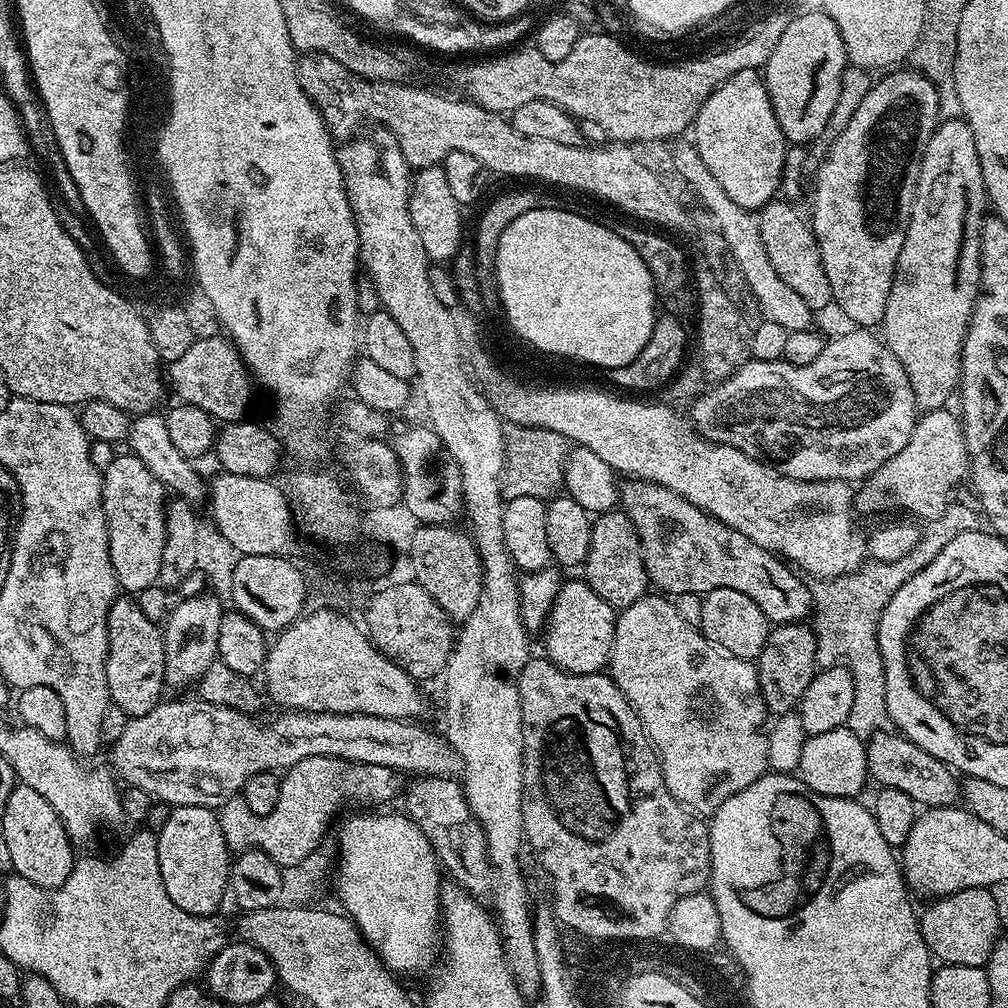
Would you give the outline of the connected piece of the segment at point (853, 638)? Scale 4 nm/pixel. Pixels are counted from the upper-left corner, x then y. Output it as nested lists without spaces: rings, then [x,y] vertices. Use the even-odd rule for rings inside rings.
[[[949,503],[948,509],[923,529],[918,543],[902,558],[865,562],[855,572],[836,576],[833,580],[816,580],[811,585],[814,616],[820,619],[818,652],[823,659],[824,656],[828,659],[825,661],[847,668],[854,678],[854,702],[850,706],[846,726],[861,738],[873,736],[876,732],[890,732],[894,728],[886,710],[886,678],[882,654],[878,650],[878,622],[882,618],[882,610],[886,610],[890,598],[894,598],[898,589],[910,582],[918,570],[938,558],[946,542],[958,534],[981,531],[981,513],[975,507],[967,508],[956,503]]]

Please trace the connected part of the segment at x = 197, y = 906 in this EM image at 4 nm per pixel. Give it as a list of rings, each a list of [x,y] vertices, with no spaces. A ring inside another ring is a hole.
[[[182,805],[173,807],[164,820],[164,825],[158,828],[158,866],[162,870],[162,886],[166,886],[166,894],[170,894],[170,902],[174,906],[182,906],[186,914],[211,917],[223,902],[230,888],[230,851],[222,836],[222,826],[219,825],[219,815],[213,809],[202,806]]]

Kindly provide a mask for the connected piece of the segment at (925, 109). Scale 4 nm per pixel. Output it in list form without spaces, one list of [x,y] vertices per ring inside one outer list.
[[[892,70],[881,80],[877,79],[873,83],[872,89],[862,98],[862,103],[858,110],[854,110],[854,115],[850,117],[850,122],[846,125],[846,130],[838,134],[838,138],[832,143],[826,155],[819,161],[820,169],[816,172],[816,193],[812,196],[812,216],[810,212],[810,223],[812,233],[816,236],[818,250],[822,250],[822,266],[826,266],[826,278],[830,278],[830,290],[835,307],[840,307],[844,311],[844,316],[848,320],[853,320],[853,325],[859,326],[864,330],[872,330],[883,325],[886,306],[890,298],[890,286],[894,282],[894,274],[898,266],[898,254],[902,254],[902,242],[906,242],[906,230],[910,222],[912,213],[912,203],[916,197],[916,183],[920,177],[920,163],[926,142],[930,142],[932,132],[936,129],[938,121],[941,119],[940,103],[938,102],[938,90],[921,72],[907,70]]]

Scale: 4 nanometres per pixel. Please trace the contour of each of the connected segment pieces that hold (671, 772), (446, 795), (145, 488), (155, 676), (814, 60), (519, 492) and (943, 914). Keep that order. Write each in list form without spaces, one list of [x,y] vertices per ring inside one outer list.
[[[645,594],[641,600],[634,602],[634,606],[626,606],[619,609],[616,618],[616,629],[614,630],[612,652],[608,656],[606,668],[612,680],[618,686],[618,690],[622,690],[622,694],[628,699],[630,706],[638,714],[638,718],[644,727],[644,732],[648,736],[648,741],[656,749],[656,755],[660,757],[660,769],[670,794],[674,794],[676,801],[679,804],[683,804],[685,808],[699,814],[701,817],[711,817],[712,813],[718,810],[718,806],[722,806],[722,802],[726,802],[726,798],[738,794],[738,790],[746,790],[746,786],[750,786],[759,776],[765,775],[769,771],[768,755],[766,754],[766,746],[768,745],[766,720],[764,724],[766,709],[764,699],[760,693],[760,683],[758,682],[755,663],[732,656],[730,653],[723,652],[721,648],[712,644],[704,637],[704,633],[699,628],[690,626],[690,622],[682,619],[682,614],[678,614],[675,603],[667,595]]]
[[[419,776],[409,783],[402,795],[403,811],[409,820],[420,825],[422,834],[453,881],[465,888],[474,898],[484,898],[493,891],[492,863],[488,857],[486,834],[464,797],[461,781],[447,776]]]
[[[118,454],[114,462],[110,462],[110,470],[103,472],[103,488],[101,500],[104,503],[105,522],[108,527],[110,562],[116,575],[116,583],[125,593],[135,594],[146,590],[146,586],[157,583],[162,566],[162,546],[166,542],[166,489],[146,468],[144,462],[131,454]]]
[[[128,594],[117,595],[116,599],[113,601],[109,608],[108,614],[108,657],[104,663],[106,666],[106,682],[108,683],[108,698],[113,705],[116,704],[125,712],[125,717],[131,718],[146,714],[151,708],[155,707],[156,704],[161,702],[162,697],[166,692],[166,685],[164,682],[164,633],[162,631],[161,625],[150,622],[150,618],[146,618],[146,614],[142,614],[142,606],[136,604],[135,599]]]
[[[824,11],[793,16],[786,30],[782,30],[782,38],[778,38],[774,54],[770,54],[768,63],[762,69],[764,85],[772,99],[778,126],[789,145],[804,146],[822,134],[826,122],[830,122],[830,114],[834,114],[834,105],[838,102],[838,90],[842,86],[845,67],[844,43],[838,34],[838,26],[834,26],[834,22]]]
[[[504,424],[506,443],[506,471],[502,477],[502,491],[505,501],[514,498],[538,498],[549,501],[561,491],[564,483],[564,466],[570,455],[569,441],[554,430],[522,426],[521,424]]]
[[[967,888],[953,896],[933,899],[925,912],[919,913],[920,933],[929,952],[937,961],[958,966],[984,968],[996,941],[1001,939],[1000,908],[987,888]]]

